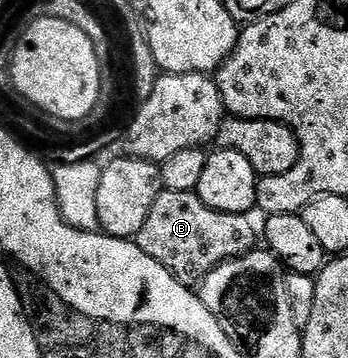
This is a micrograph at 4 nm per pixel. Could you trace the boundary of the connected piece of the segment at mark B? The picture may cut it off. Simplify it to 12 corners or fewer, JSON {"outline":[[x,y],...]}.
{"outline":[[161,189],[134,241],[183,286],[257,249],[248,214]]}

